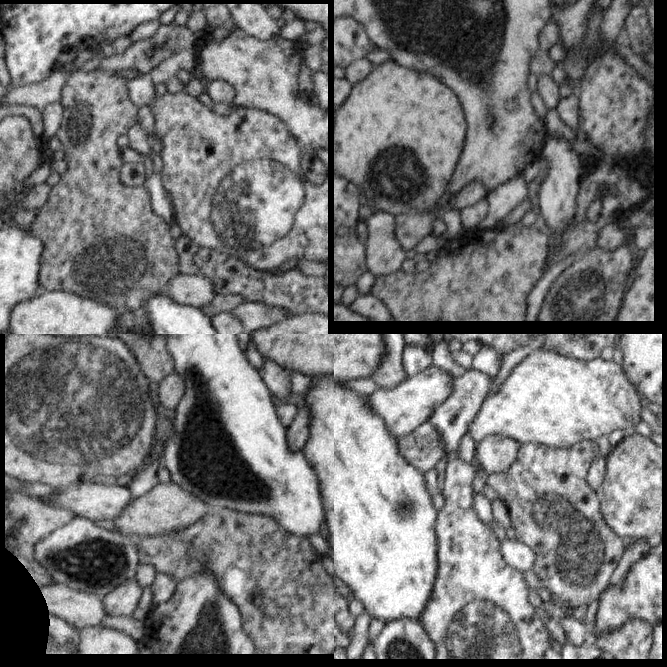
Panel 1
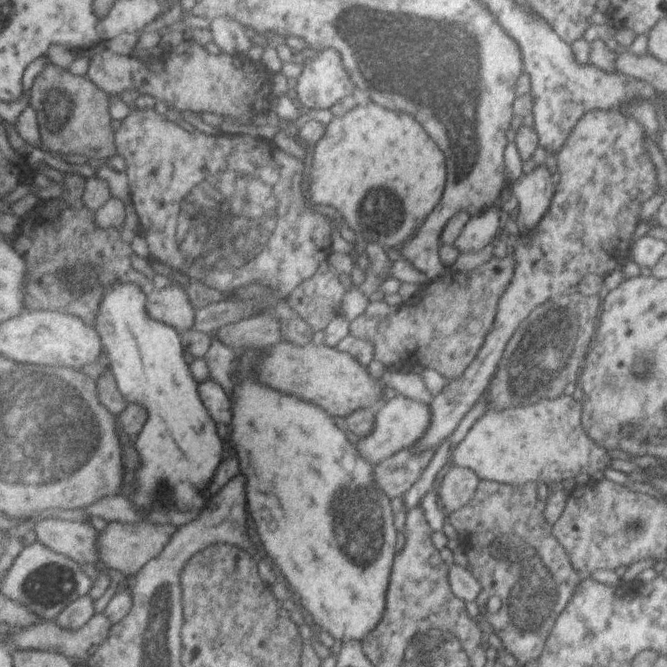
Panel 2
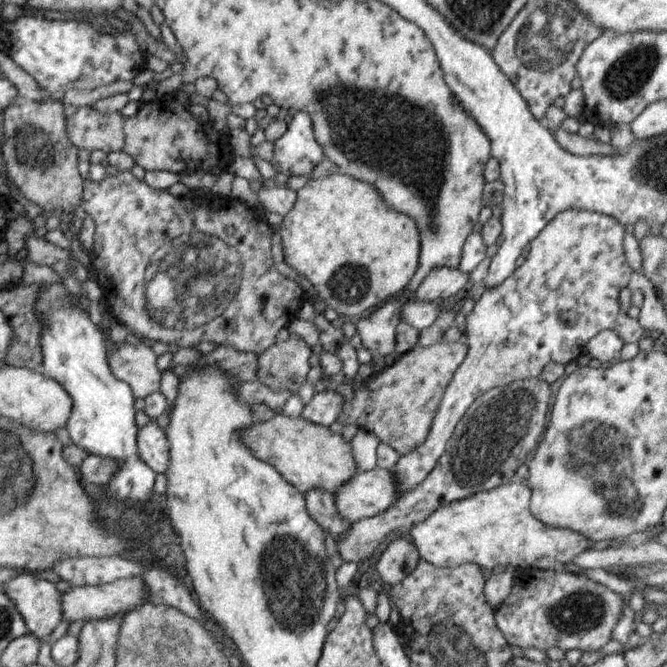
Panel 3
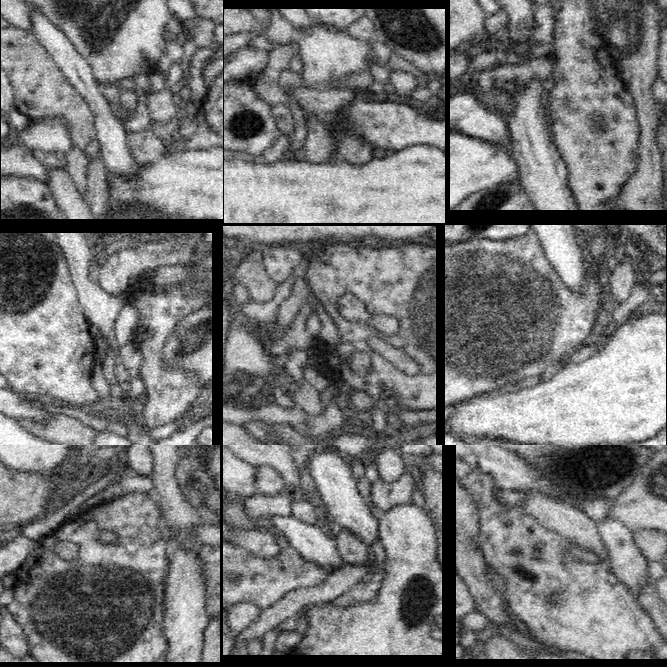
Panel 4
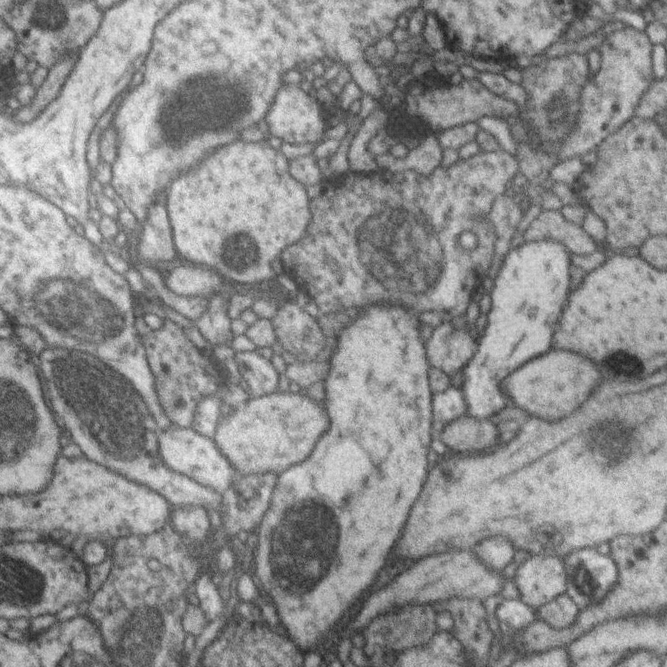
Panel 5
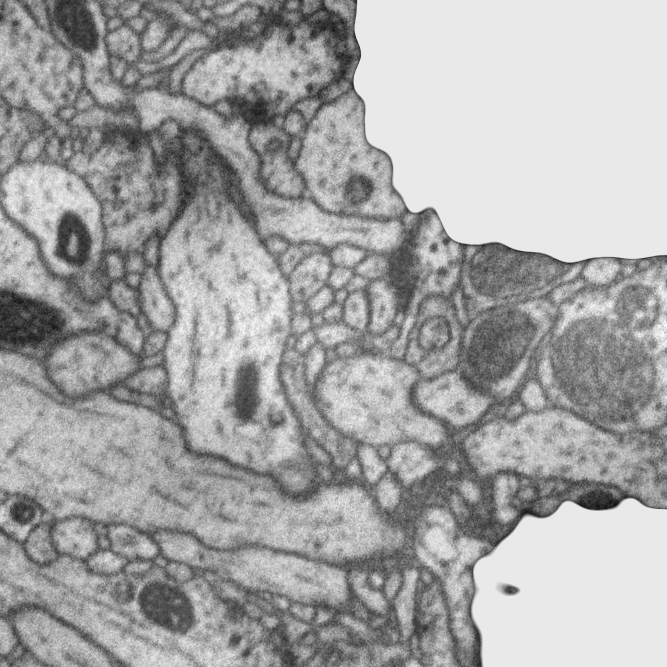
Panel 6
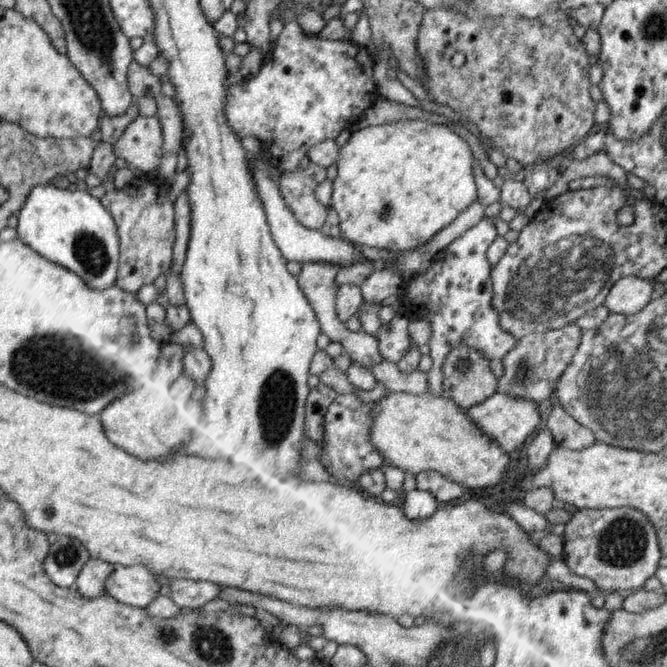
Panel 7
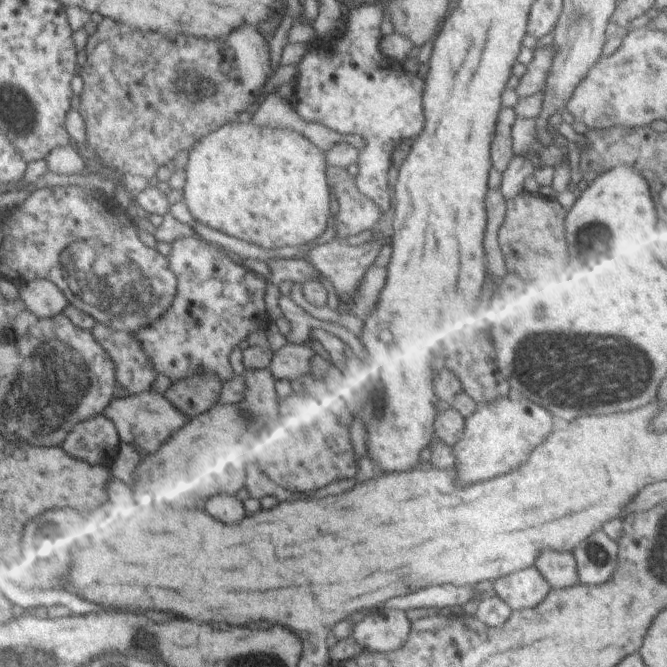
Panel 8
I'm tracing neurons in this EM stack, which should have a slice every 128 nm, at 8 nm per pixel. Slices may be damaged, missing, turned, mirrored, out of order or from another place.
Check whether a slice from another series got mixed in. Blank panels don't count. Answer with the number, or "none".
4

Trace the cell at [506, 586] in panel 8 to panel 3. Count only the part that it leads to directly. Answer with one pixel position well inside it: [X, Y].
[42, 605]

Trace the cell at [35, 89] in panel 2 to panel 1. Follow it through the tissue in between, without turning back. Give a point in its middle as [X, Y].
[103, 240]

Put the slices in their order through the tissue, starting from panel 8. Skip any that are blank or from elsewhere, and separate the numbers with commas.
8, 7, 6, 5, 3, 2, 1

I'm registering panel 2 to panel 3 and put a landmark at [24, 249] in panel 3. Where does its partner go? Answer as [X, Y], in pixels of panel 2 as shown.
[56, 202]

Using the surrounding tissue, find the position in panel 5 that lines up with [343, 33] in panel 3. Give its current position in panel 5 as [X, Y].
[246, 2]

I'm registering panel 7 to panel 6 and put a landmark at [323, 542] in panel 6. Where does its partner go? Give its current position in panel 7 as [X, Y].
[370, 581]

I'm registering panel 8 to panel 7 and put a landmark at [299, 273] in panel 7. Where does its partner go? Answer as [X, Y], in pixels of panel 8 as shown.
[367, 274]

